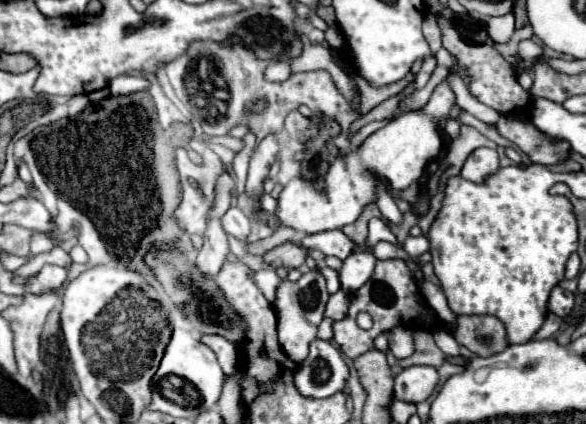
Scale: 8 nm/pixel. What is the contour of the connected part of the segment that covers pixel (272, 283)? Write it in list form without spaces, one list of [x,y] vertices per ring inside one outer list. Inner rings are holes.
[[[267,267],[267,269],[263,269],[263,271],[257,271],[257,273],[253,275],[253,281],[255,281],[255,285],[263,291],[263,295],[265,295],[269,301],[275,299],[275,289],[277,289],[277,285],[281,283],[281,279],[279,279],[279,275],[277,275],[271,267]]]

